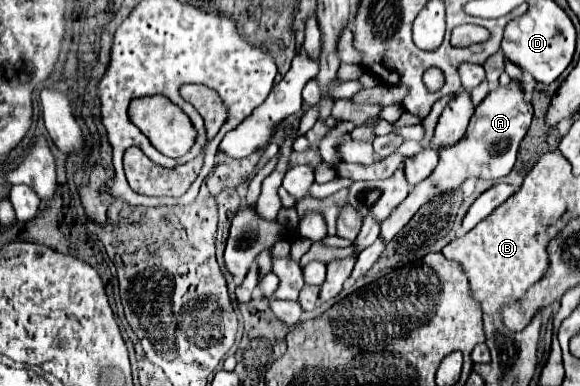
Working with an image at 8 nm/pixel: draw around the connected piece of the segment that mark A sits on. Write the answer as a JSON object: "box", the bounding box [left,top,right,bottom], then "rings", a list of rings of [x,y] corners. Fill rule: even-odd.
{"box":[380,80,534,242],"rings":[[[510,80],[508,86],[498,86],[496,90],[492,90],[478,104],[474,116],[470,118],[468,132],[462,138],[462,142],[458,142],[446,150],[440,150],[440,162],[438,162],[436,170],[430,174],[430,178],[426,178],[424,182],[414,186],[412,192],[408,194],[408,198],[386,218],[386,222],[382,222],[380,236],[386,242],[394,240],[394,236],[410,222],[410,218],[420,210],[422,204],[430,202],[434,196],[444,196],[444,194],[458,190],[462,186],[462,182],[466,182],[468,178],[498,180],[498,178],[508,176],[510,170],[514,168],[518,146],[530,128],[532,114],[534,114],[532,104],[524,100],[524,90],[522,90],[520,80]]]}

